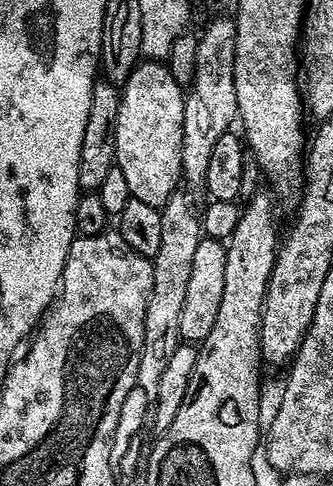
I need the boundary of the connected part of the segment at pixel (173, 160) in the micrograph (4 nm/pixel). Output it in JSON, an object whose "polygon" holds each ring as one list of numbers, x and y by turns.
{"polygon":[[144,59,132,68,132,74,123,81,119,92,115,168,126,175,132,200,150,203,150,207,161,210,166,199,182,185,185,90,175,82,163,60]]}

